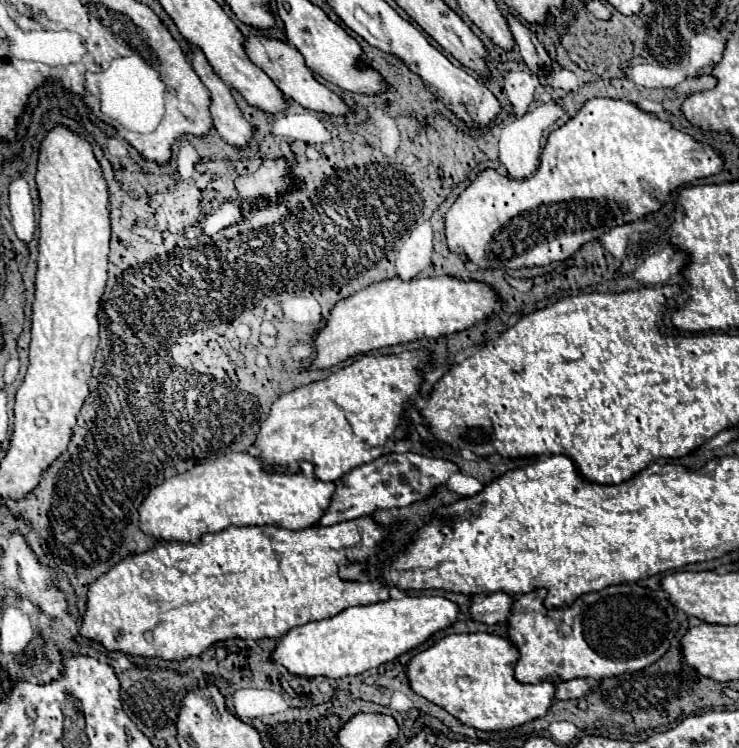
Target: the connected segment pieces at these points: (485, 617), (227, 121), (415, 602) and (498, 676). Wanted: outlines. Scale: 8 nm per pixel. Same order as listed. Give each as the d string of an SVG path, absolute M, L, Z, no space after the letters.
M494 592L488 596L480 596L476 598L476 602L472 602L470 616L472 620L484 622L484 624L500 624L508 620L512 602L514 602L514 596L506 592Z
M192 48L190 62L192 62L198 78L210 90L210 96L212 96L210 112L214 118L216 132L220 134L220 138L226 144L230 144L234 148L246 148L252 140L254 128L244 120L240 108L236 106L230 86L220 80L220 76L214 72L214 68L208 64L206 56L198 48Z
M404 596L400 600L352 606L336 616L292 628L278 642L272 658L286 666L288 672L304 678L362 674L422 646L432 634L456 624L458 614L458 604L442 596Z
M488 632L452 634L416 654L410 660L406 674L416 694L446 708L462 724L488 732L510 730L542 718L556 694L556 684L552 682L520 684L514 678L518 656L516 646L508 638Z

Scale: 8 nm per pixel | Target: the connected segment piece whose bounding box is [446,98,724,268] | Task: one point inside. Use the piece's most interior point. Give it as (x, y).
(619, 162)

